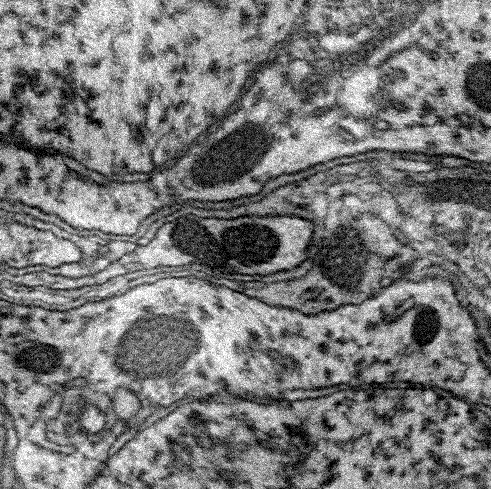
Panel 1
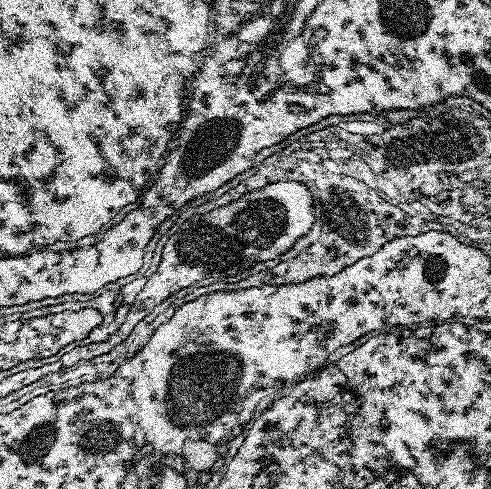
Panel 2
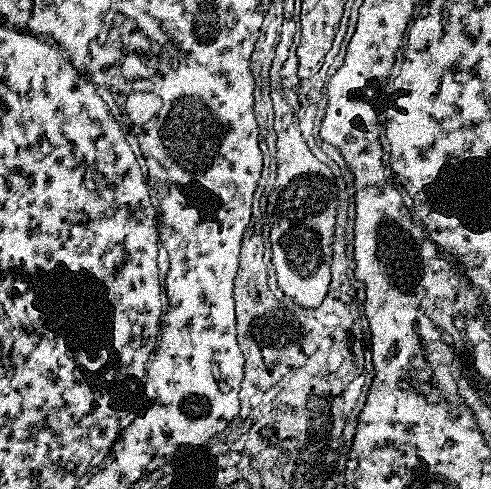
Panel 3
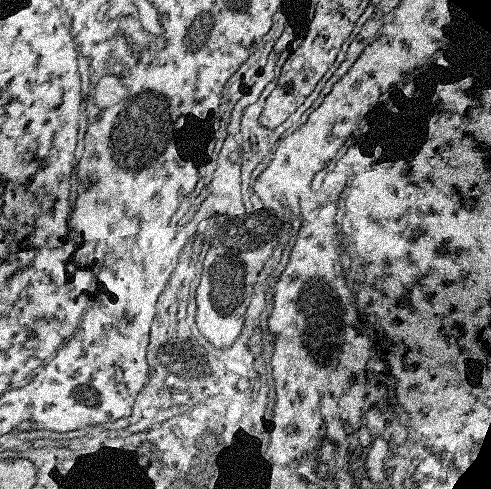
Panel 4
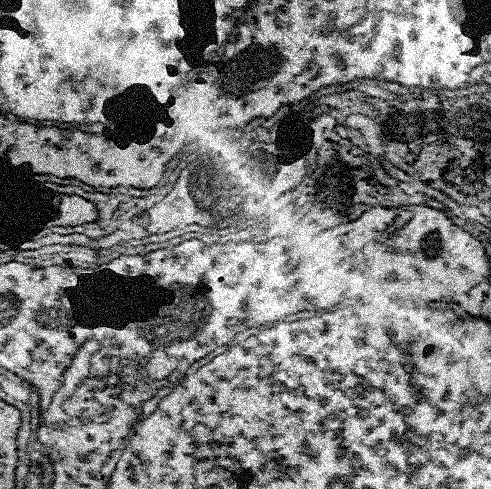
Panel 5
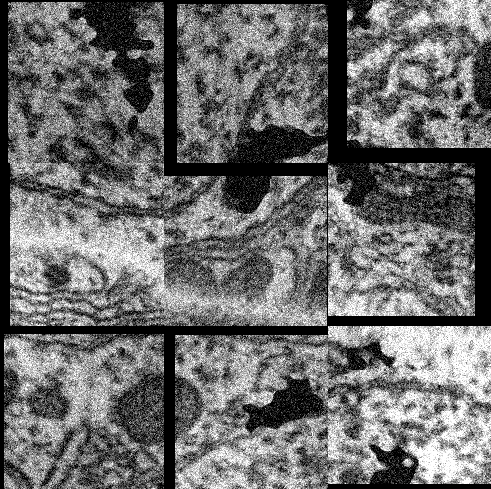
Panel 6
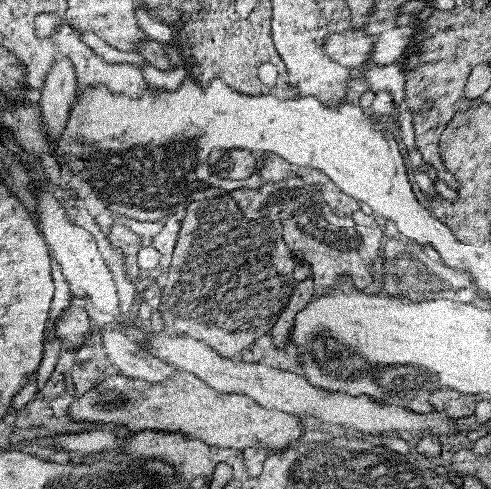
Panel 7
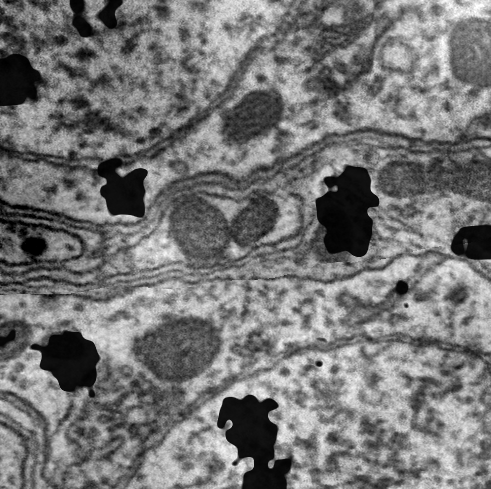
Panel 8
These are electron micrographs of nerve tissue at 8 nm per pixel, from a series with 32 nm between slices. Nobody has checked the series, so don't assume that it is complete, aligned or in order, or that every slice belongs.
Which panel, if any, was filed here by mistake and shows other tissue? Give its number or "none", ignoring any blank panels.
7

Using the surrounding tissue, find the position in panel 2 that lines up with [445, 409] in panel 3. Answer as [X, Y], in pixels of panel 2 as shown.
[319, 43]

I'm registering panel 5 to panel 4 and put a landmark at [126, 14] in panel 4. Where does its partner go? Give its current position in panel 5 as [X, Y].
[88, 394]

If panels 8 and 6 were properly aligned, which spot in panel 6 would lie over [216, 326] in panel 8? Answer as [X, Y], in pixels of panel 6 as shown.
[195, 388]

